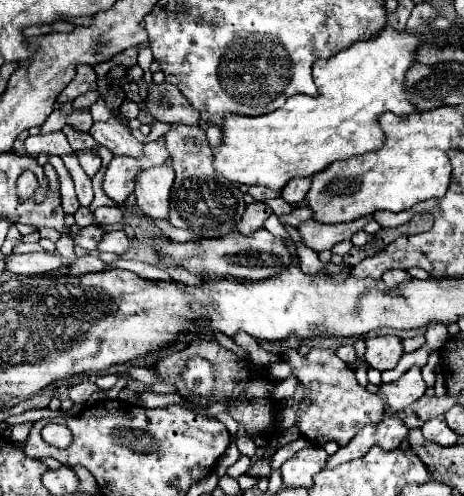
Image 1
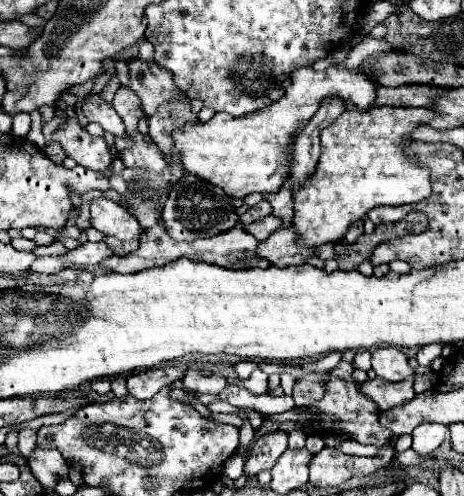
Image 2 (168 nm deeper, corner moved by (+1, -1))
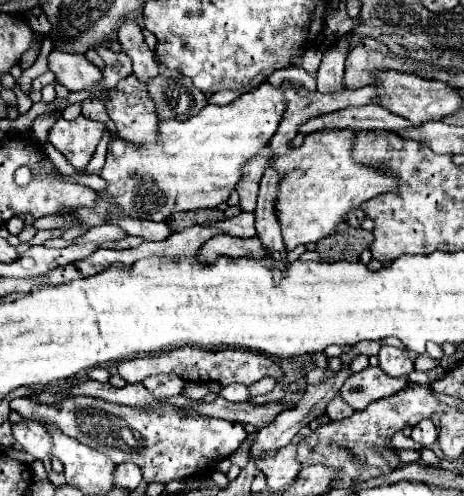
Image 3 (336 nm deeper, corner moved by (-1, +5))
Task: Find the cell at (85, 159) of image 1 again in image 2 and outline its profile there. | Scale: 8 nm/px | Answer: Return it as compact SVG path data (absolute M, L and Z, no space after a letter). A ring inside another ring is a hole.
M67 118L67 122L53 132L53 140L61 144L69 158L89 170L103 172L111 164L105 140L101 136L91 136L75 118Z

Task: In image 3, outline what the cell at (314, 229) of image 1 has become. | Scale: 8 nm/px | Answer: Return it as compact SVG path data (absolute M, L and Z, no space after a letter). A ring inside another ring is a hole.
M213 236L203 244L199 250L199 260L201 262L213 262L219 254L225 254L229 258L265 258L269 252L263 248L263 242L253 236L253 238L235 238L235 236Z

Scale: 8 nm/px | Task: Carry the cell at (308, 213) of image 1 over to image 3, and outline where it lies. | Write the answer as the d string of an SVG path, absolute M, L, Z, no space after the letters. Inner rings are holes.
M241 212L239 216L233 216L233 218L227 218L215 226L219 226L221 230L229 232L231 236L255 236L257 230L255 230L255 216L249 214L249 212Z

